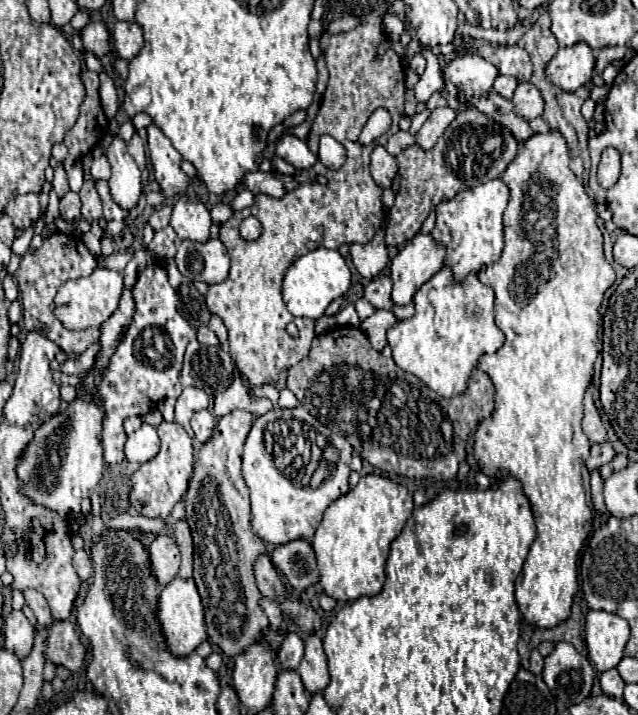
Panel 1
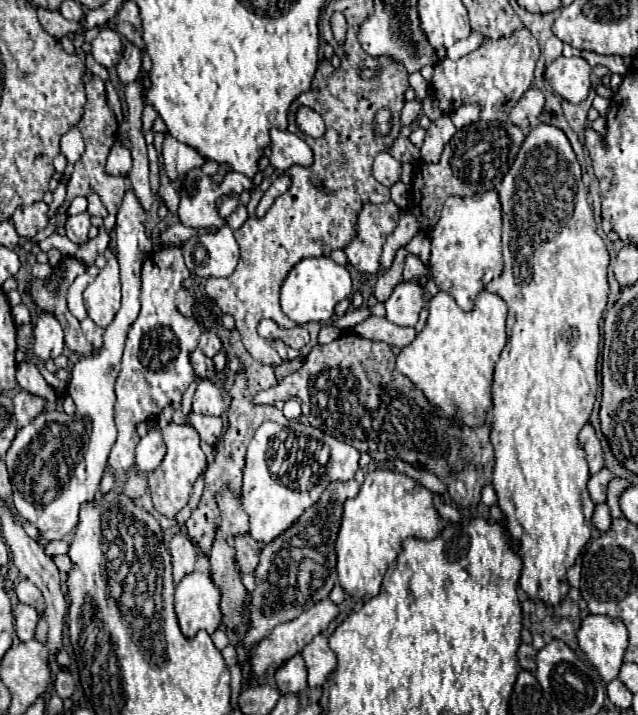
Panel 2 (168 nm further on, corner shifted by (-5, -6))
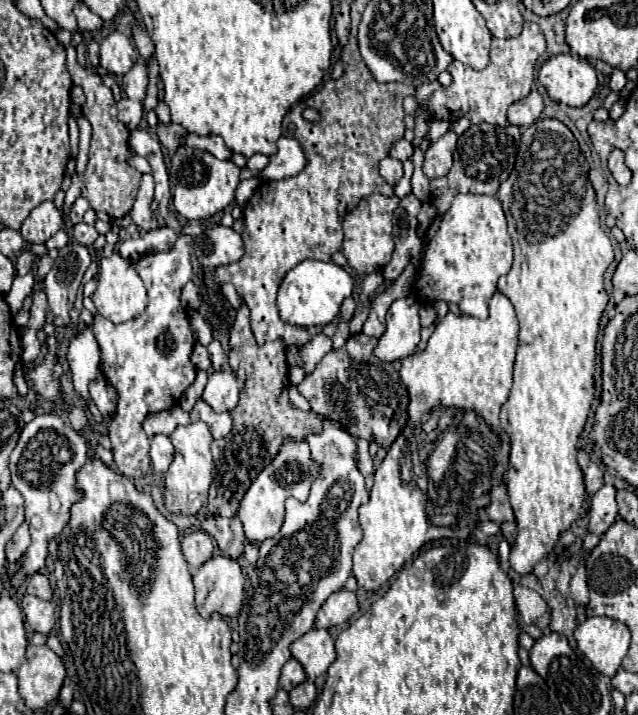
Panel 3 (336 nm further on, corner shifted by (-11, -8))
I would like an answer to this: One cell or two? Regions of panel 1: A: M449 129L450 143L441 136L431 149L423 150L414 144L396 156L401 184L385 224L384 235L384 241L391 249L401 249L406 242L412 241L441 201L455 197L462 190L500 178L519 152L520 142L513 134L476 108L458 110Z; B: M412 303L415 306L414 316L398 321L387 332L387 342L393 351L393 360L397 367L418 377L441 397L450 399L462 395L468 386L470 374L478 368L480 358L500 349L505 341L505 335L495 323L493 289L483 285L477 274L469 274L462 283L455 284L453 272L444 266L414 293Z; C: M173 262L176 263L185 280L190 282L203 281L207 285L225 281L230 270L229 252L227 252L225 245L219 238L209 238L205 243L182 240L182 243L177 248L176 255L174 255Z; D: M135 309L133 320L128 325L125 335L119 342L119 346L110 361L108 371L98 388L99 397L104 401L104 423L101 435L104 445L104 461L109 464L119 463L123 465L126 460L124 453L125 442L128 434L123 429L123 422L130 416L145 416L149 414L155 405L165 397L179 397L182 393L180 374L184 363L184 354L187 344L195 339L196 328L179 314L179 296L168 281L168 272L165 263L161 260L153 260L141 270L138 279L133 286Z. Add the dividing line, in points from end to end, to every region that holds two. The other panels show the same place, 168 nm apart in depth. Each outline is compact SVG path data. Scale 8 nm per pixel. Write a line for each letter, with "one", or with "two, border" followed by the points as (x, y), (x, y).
A: one
B: one
C: one
D: one

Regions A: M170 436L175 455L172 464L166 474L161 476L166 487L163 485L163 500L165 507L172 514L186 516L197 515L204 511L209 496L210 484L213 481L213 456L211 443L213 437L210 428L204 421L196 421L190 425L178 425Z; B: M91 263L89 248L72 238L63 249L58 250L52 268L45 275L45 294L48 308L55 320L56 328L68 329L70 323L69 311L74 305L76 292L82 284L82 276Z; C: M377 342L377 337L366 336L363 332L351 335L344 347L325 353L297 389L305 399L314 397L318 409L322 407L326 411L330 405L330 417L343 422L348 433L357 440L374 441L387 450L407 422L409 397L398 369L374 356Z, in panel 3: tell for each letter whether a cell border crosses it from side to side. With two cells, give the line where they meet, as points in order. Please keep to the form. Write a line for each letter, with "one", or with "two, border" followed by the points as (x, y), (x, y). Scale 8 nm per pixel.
A: one
B: one
C: one

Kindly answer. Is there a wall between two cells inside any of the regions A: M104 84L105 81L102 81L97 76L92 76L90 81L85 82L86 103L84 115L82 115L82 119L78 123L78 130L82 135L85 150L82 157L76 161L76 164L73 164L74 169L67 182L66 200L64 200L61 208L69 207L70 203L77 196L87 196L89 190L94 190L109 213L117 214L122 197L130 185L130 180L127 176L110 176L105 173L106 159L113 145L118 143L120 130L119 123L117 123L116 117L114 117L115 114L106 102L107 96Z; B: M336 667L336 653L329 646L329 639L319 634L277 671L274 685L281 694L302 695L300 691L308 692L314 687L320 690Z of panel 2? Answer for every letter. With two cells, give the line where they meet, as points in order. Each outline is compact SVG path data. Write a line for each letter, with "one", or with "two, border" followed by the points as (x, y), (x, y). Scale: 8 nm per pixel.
A: one
B: two, border (301, 653), (305, 662), (306, 681), (310, 689)

